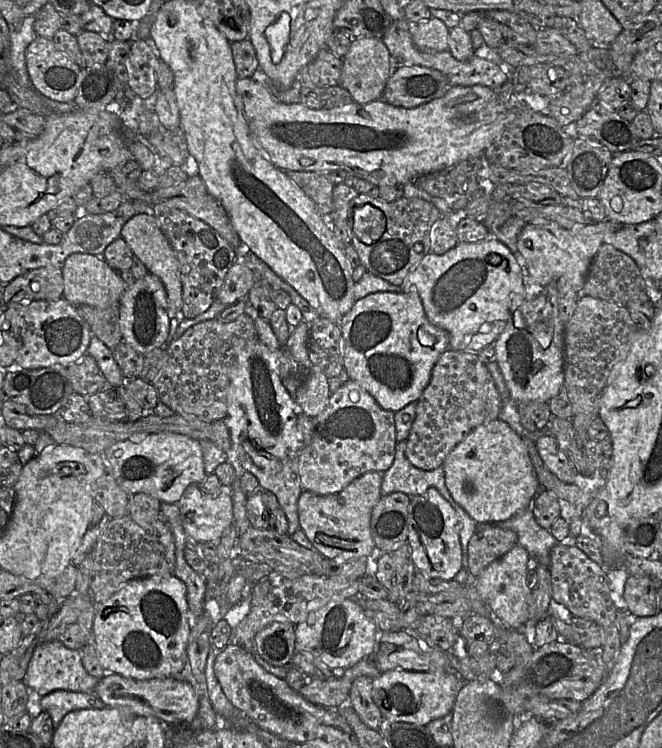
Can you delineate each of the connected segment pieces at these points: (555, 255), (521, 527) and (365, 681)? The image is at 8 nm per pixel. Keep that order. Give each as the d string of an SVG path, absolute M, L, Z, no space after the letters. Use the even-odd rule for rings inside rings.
M610 220L590 222L571 229L561 227L555 222L542 224L530 222L519 232L517 248L526 262L530 276L537 284L544 287L557 278L567 278L581 294L590 264L599 247L604 243L604 236L620 227L624 226Z
M531 505L508 520L494 524L516 532L517 545L525 548L530 555L528 571L537 569L538 565L549 566L551 549L558 541L549 529L542 528L536 522Z
M366 676L357 677L350 688L349 704L367 727L378 731L383 716L372 697L373 680Z

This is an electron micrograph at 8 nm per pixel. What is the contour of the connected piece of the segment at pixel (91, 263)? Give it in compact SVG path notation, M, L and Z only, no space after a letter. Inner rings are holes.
M73 253L63 266L63 298L72 305L87 304L95 308L108 308L117 305L126 286L119 273L112 269L101 256Z

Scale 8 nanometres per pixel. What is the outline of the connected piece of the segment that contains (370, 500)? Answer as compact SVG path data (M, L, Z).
M369 472L355 479L341 492L328 496L303 491L298 500L299 528L304 532L314 550L332 561L370 558L376 553L371 534L371 513L382 496L384 472Z

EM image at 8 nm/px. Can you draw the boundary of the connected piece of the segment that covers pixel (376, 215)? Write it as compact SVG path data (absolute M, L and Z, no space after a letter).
M371 204L354 208L353 233L365 244L379 240L386 229L384 213Z

